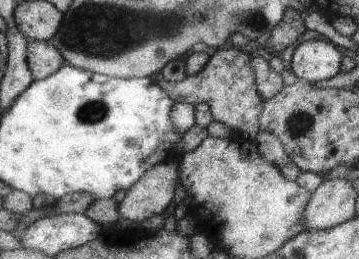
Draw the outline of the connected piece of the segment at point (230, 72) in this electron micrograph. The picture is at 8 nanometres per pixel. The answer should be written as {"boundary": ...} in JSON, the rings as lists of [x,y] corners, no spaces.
{"boundary":[[[229,44],[218,47],[196,74],[186,75],[182,80],[173,83],[163,78],[157,85],[174,103],[206,104],[213,120],[237,130],[242,137],[253,139],[259,131],[259,116],[264,98],[257,90],[256,77],[250,68],[250,55]]]}

